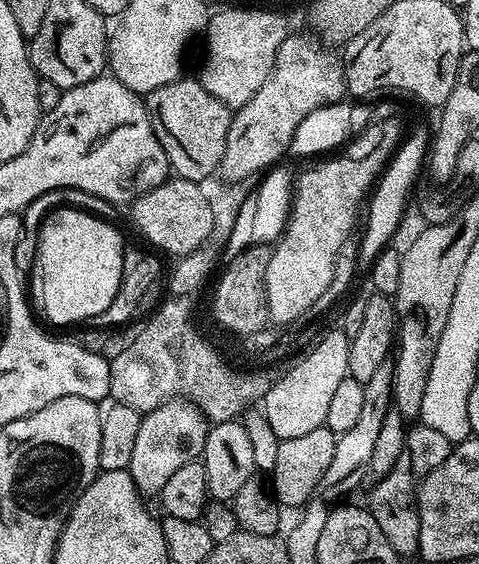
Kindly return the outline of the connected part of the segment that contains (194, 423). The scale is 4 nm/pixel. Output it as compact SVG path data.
M182 398L169 400L142 417L129 467L135 489L140 496L158 497L165 482L169 482L176 470L181 470L181 466L185 466L189 461L202 457L208 427L207 417L191 401Z

